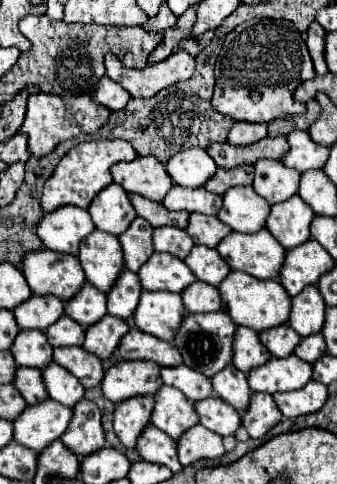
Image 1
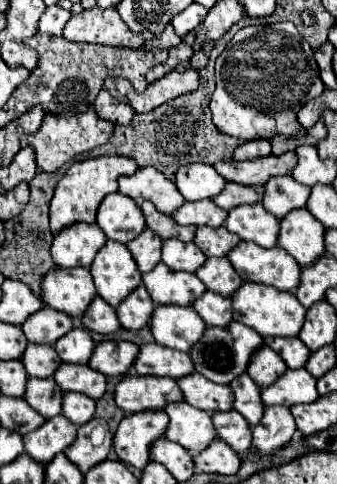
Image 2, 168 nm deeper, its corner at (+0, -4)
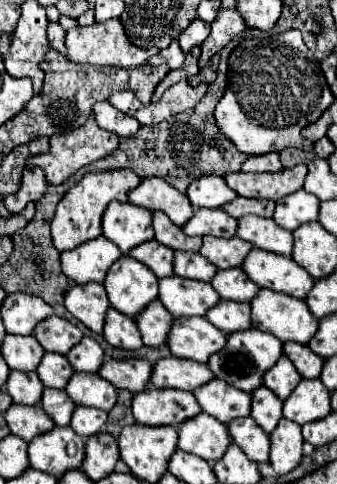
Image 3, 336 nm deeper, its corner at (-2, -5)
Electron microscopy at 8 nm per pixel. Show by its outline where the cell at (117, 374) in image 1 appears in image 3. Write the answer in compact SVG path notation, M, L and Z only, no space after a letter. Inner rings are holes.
M146 388L132 398L132 412L144 426L176 426L202 412L192 392Z

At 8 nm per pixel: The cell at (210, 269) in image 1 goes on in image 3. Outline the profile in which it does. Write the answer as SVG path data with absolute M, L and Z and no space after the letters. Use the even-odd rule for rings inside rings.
M242 268L218 270L210 284L222 296L222 300L234 300L234 302L250 302L260 290L258 286L254 286L254 282L250 282L250 278L246 278Z

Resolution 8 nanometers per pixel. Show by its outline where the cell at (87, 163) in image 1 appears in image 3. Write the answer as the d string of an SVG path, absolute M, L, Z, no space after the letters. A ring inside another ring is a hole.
M128 168L84 174L84 178L78 184L74 184L62 196L62 202L58 202L58 206L56 206L56 214L54 214L54 220L52 220L52 242L58 248L58 252L72 250L82 242L100 236L102 234L102 224L100 222L102 222L102 214L104 214L106 206L112 200L126 202L128 200L126 192L130 188L138 186L138 184L140 184L140 178Z

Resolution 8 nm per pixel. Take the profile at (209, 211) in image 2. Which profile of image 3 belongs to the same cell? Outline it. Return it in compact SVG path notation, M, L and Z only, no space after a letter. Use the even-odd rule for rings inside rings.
M222 208L218 210L196 210L194 216L182 226L182 230L188 236L220 236L220 238L230 238L236 234L238 222L236 218L230 218Z

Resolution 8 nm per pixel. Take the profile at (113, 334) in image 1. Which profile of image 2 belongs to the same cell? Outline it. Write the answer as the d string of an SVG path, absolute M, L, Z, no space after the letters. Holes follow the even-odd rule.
M104 341L96 345L96 351L90 359L90 367L94 371L100 371L102 375L110 375L110 377L124 377L128 375L130 367L134 365L134 359L138 355L140 347L128 341Z

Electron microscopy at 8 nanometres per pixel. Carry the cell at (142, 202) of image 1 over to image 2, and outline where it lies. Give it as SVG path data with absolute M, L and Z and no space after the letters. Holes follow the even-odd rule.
M144 201L140 207L142 207L142 213L144 213L146 225L152 231L156 231L162 239L180 239L184 243L194 241L196 227L192 227L192 225L188 225L188 227L176 225L176 221L170 215L162 215L160 211L156 211L156 207L150 201Z

